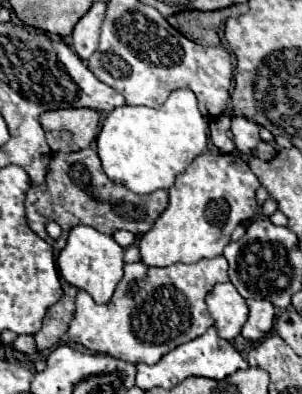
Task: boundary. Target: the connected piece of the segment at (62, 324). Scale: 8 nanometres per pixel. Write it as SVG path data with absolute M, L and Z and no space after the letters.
M63 283L63 297L53 307L49 307L49 311L43 319L43 327L39 329L39 333L35 333L35 343L37 343L39 351L51 349L63 341L69 319L73 317L75 295L77 295L77 289Z

